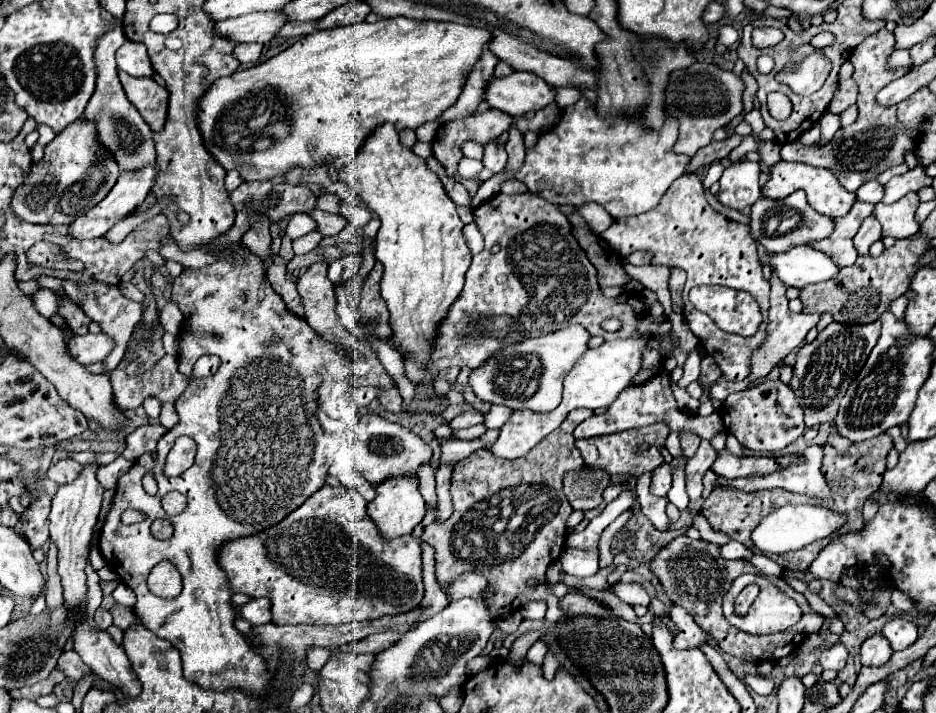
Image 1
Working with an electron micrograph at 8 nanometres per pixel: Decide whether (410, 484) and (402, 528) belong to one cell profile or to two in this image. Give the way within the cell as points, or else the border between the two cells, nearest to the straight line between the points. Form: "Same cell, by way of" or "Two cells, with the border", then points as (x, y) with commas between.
Same cell, by way of (409, 507)

